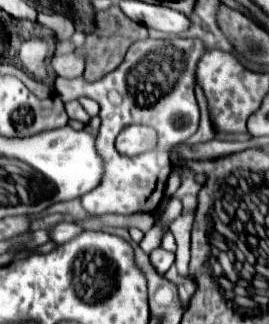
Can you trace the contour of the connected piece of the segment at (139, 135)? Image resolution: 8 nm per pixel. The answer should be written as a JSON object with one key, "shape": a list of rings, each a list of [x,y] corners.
{"shape":[[[128,126],[116,138],[116,150],[124,156],[138,156],[156,148],[156,130],[148,126]]]}

